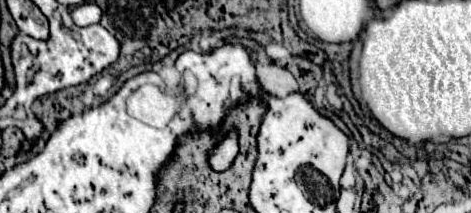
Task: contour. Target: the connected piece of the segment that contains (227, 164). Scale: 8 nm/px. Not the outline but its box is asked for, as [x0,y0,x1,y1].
[208,129,238,173]

